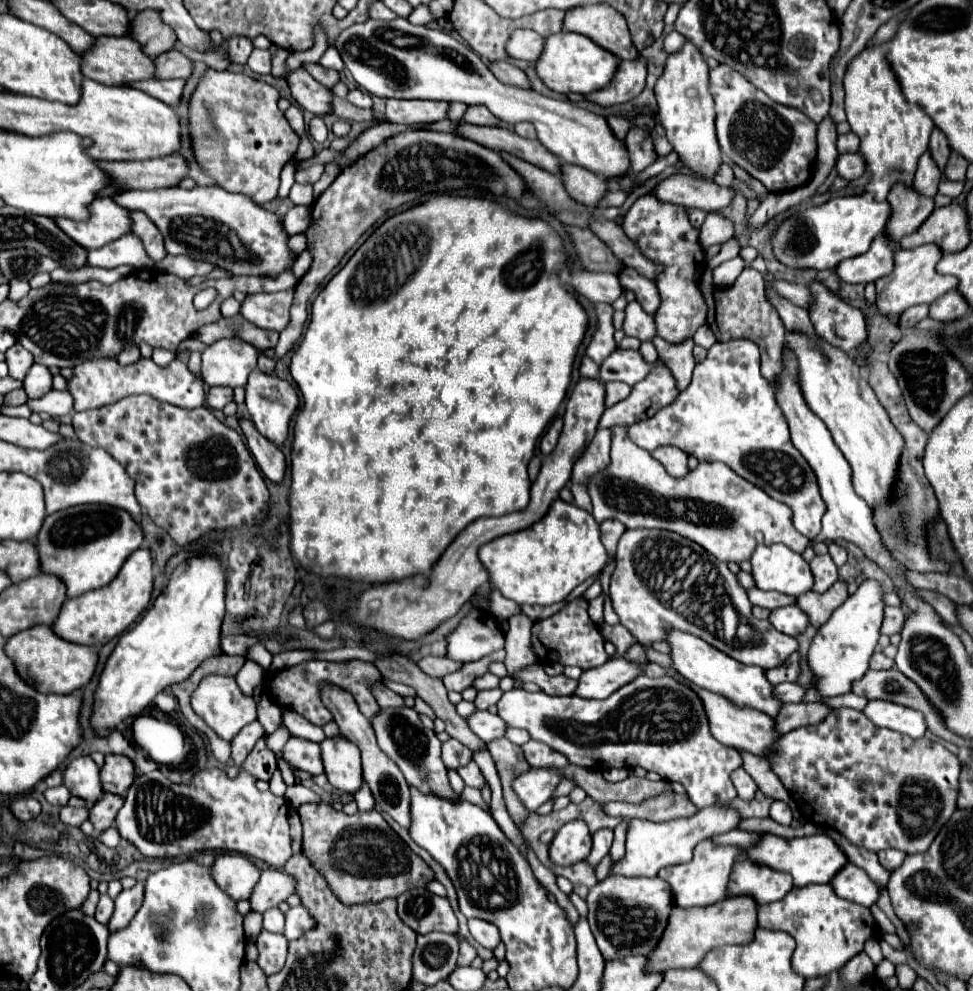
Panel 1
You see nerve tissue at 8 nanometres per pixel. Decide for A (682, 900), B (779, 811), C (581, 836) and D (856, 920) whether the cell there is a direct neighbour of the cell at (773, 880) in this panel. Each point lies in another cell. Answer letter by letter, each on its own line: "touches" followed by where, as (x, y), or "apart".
A: touches (728, 880)
B: apart
C: apart
D: touches (776, 900)

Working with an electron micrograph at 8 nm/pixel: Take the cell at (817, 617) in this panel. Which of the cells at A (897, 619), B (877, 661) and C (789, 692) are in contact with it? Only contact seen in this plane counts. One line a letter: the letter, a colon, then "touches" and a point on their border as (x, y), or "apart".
A: apart
B: apart
C: apart

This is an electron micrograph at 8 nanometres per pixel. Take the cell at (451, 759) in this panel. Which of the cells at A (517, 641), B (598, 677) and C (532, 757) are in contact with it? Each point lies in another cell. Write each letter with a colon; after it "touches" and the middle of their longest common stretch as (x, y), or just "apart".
A: apart
B: apart
C: apart

